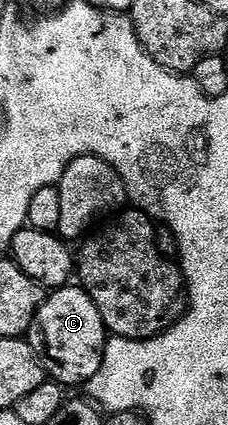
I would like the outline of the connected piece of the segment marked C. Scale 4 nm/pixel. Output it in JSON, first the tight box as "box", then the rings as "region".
{"box":[26,286,106,386],"region":[[[79,286],[49,291],[26,339],[34,354],[38,354],[45,373],[61,386],[87,385],[88,380],[98,374],[98,366],[102,366],[106,343],[102,314],[98,314],[98,306],[94,306],[90,294]]]}

